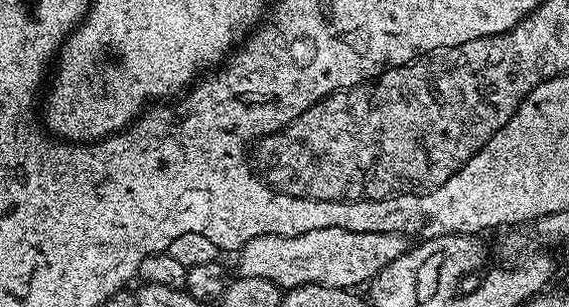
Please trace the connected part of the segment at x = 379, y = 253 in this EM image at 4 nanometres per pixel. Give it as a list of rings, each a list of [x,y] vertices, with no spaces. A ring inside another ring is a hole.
[[[338,227],[327,229],[311,229],[311,233],[298,235],[254,235],[241,250],[236,252],[236,274],[240,277],[263,277],[263,281],[276,283],[282,289],[302,287],[303,285],[323,285],[324,287],[343,287],[357,289],[368,284],[369,280],[379,274],[391,261],[395,261],[401,254],[408,251],[410,240],[404,235],[395,233],[359,233]]]

